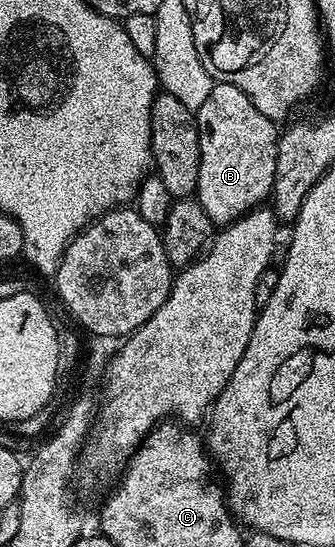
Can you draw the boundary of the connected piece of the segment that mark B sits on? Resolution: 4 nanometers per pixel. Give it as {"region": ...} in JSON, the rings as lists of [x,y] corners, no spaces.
{"region":[[[215,83],[212,94],[208,94],[204,106],[198,108],[196,115],[200,138],[200,178],[196,199],[213,224],[225,226],[259,207],[265,201],[262,199],[265,196],[267,199],[273,193],[280,132],[275,121],[269,120],[264,114],[260,114],[260,110],[256,110],[256,106],[252,106],[244,90],[236,90],[236,86],[231,84]]]}

